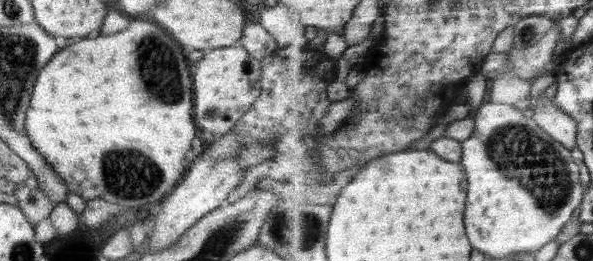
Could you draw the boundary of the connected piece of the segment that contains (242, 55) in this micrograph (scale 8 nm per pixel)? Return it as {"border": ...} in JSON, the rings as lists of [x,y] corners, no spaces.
{"border":[[[240,44],[229,48],[212,48],[204,51],[194,73],[194,121],[199,132],[209,131],[222,137],[232,130],[235,123],[251,108],[261,92],[261,63],[254,59]]]}

